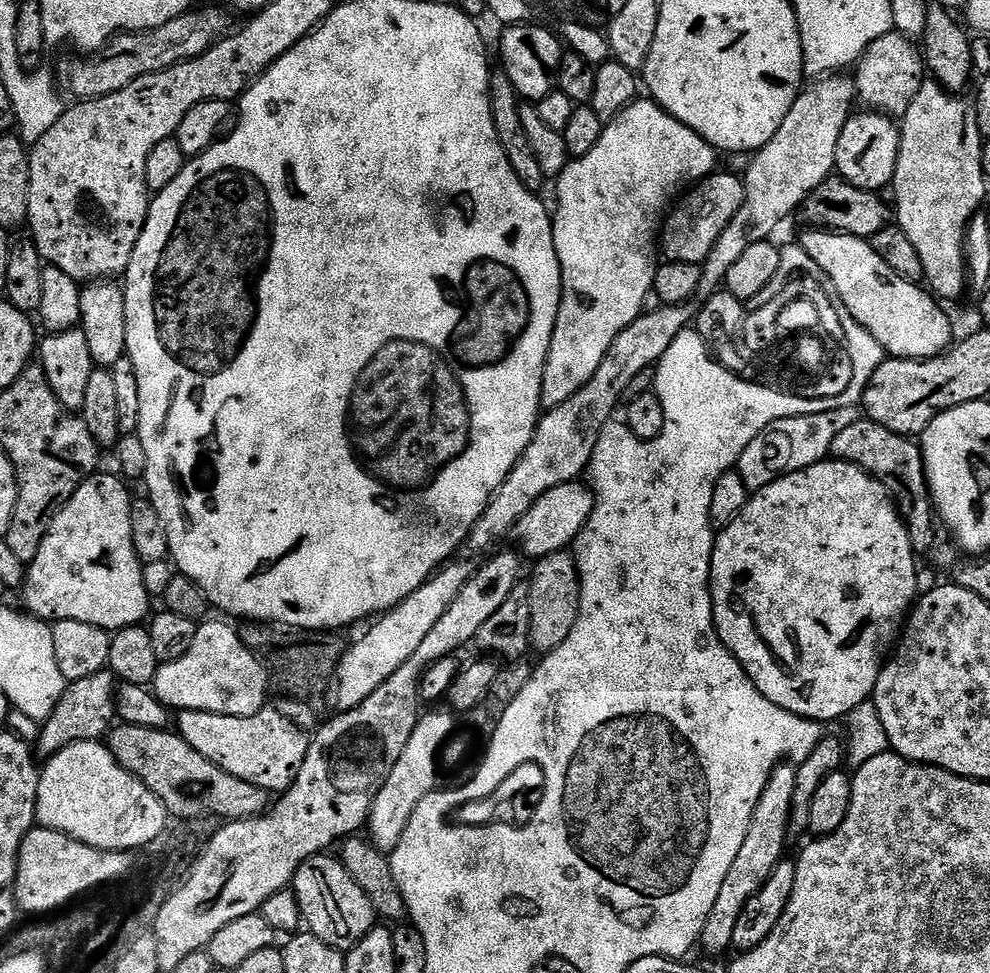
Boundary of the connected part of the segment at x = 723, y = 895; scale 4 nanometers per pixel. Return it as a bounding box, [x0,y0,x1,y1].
[699,762,796,956]

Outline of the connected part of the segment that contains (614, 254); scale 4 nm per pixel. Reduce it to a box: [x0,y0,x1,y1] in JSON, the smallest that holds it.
[540,98,718,409]

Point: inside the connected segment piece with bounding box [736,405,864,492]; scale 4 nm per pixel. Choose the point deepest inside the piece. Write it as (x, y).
(792, 444)

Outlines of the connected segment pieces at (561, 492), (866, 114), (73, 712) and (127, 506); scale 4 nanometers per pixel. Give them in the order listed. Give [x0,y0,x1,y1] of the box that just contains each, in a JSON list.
[[513,481,594,560],[835,110,900,193],[34,670,118,758],[22,474,150,630]]

